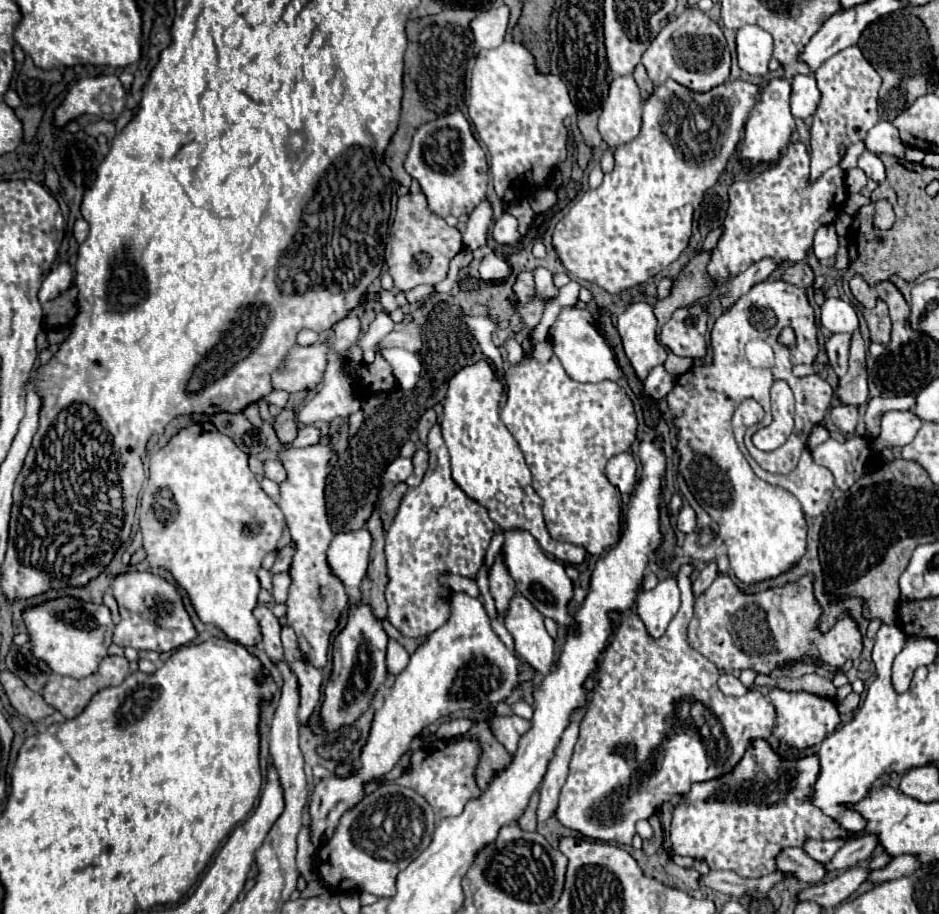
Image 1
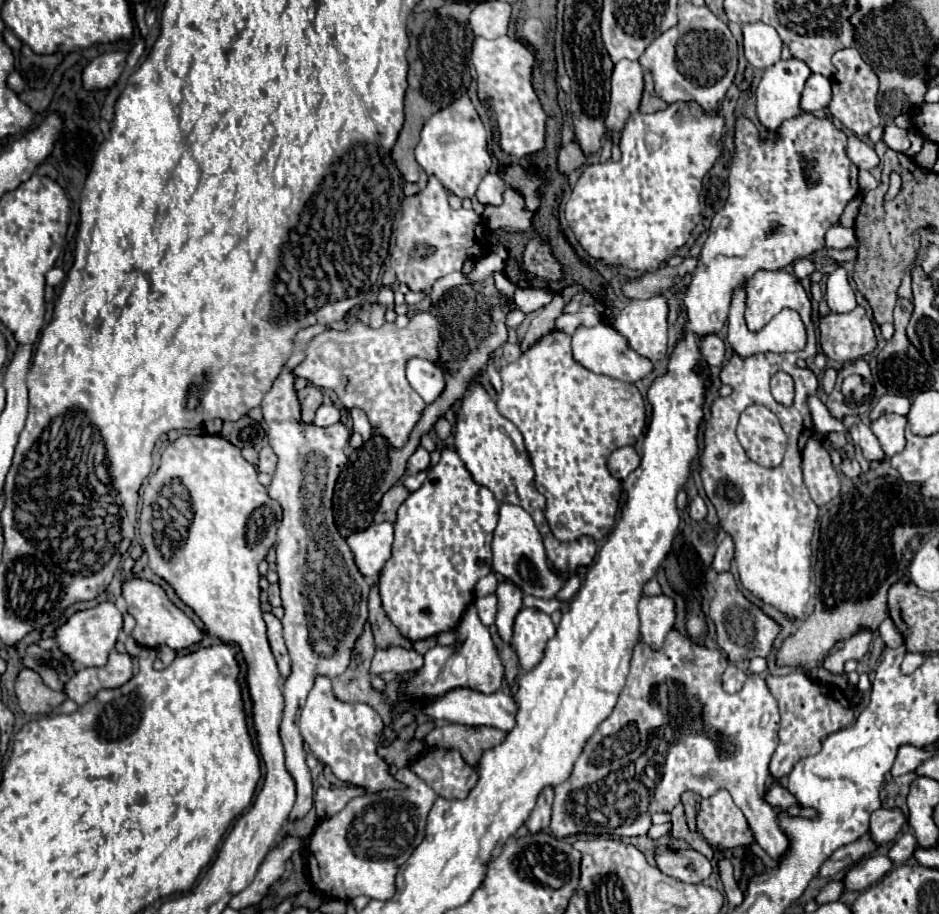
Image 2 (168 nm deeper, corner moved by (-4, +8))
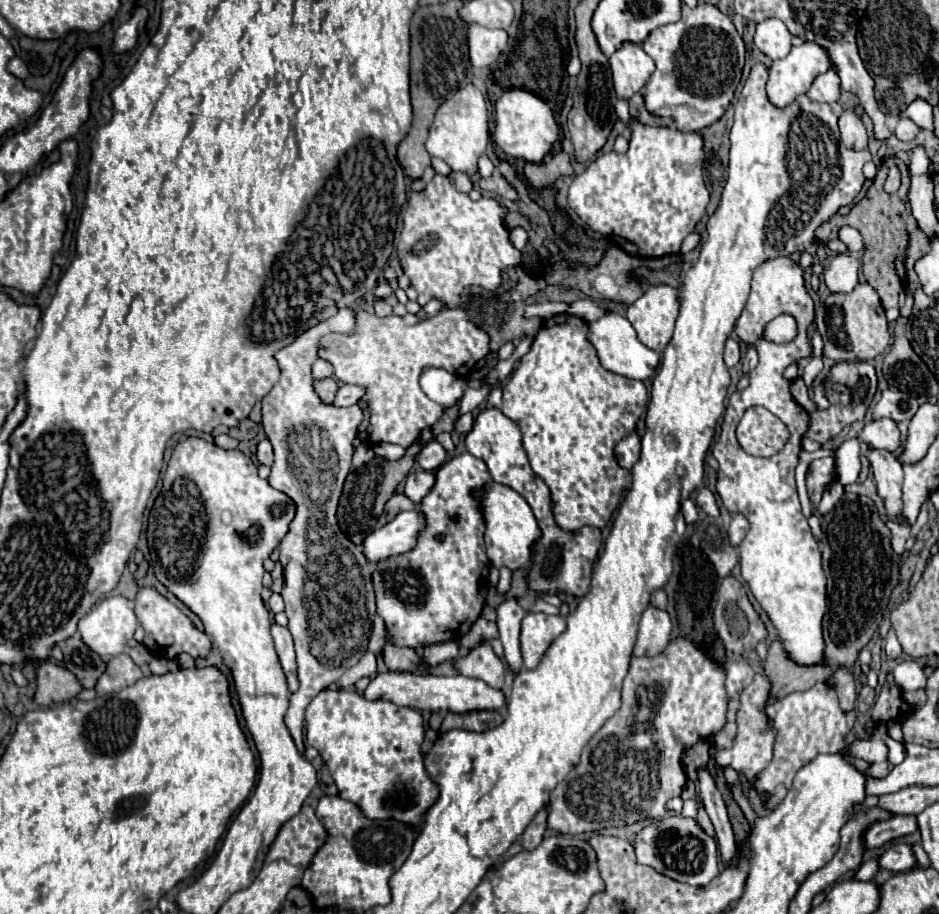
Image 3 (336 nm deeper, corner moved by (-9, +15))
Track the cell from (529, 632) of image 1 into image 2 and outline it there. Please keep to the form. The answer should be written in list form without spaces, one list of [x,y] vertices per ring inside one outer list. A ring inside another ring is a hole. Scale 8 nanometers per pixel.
[[[522,609],[514,623],[512,649],[520,659],[520,667],[530,671],[544,655],[546,641],[556,635],[552,619],[538,609]]]

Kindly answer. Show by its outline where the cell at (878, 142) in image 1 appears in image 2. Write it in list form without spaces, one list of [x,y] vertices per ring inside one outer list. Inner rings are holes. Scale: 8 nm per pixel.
[[[892,123],[892,125],[886,125],[886,129],[884,129],[884,137],[882,137],[882,139],[884,139],[884,143],[886,143],[890,149],[900,151],[900,153],[904,153],[904,151],[910,147],[908,131],[896,127],[894,123]]]

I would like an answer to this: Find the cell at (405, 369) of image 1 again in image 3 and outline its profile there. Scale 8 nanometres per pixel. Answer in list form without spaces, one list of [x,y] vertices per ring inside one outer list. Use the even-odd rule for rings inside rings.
[[[425,368],[419,376],[421,390],[441,406],[453,406],[465,392],[465,382],[443,368]]]

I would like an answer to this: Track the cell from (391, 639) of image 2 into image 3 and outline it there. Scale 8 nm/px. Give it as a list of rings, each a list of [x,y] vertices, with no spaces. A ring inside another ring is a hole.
[[[385,642],[383,660],[391,672],[415,672],[421,668],[423,654],[415,648],[397,648],[393,642]]]

